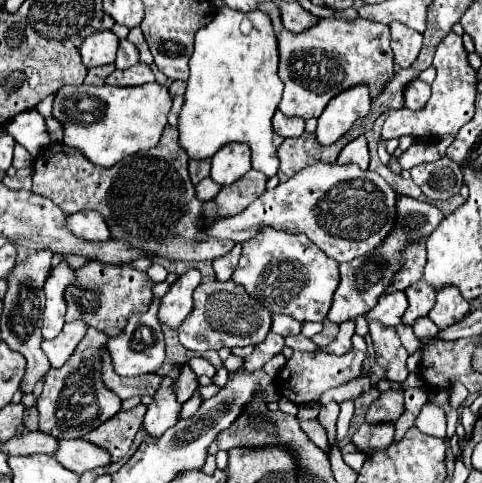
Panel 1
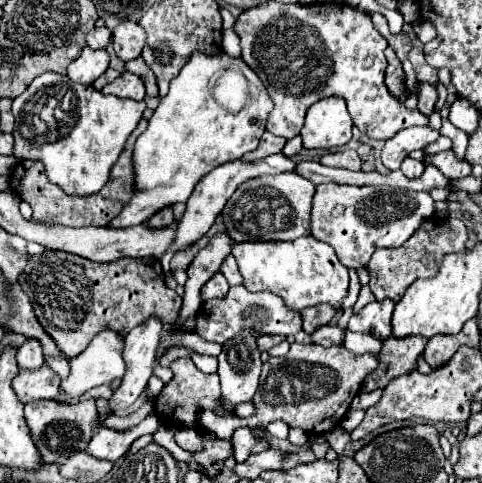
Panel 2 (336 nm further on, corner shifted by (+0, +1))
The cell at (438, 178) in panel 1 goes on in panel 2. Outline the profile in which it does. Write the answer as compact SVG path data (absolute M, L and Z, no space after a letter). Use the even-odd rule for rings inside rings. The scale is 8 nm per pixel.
M405 158L403 164L401 164L401 172L407 176L407 178L417 178L423 174L423 162L417 162L413 158Z

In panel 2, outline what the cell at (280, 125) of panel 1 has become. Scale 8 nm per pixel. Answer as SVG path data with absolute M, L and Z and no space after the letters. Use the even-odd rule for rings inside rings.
M265 132L265 134L261 136L261 142L259 142L257 150L245 154L241 160L243 160L243 162L255 162L255 160L261 160L261 158L265 158L265 156L279 154L279 152L283 150L283 146L285 146L285 140L283 140L283 138L273 136L271 132Z

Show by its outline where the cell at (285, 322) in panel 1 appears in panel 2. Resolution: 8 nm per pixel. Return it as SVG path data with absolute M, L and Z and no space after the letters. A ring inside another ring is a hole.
M321 326L311 334L311 340L321 346L333 346L333 344L343 344L345 340L345 330L339 326Z

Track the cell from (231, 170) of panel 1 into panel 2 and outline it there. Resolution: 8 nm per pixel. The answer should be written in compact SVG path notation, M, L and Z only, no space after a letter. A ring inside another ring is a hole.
M273 154L273 156L267 156L265 160L257 160L253 164L243 164L241 160L235 160L235 162L229 162L229 164L223 164L219 168L215 168L213 172L209 172L209 176L203 176L197 184L197 188L193 190L193 196L187 200L187 210L183 214L183 218L177 222L177 232L175 232L175 238L173 238L173 244L167 248L165 256L161 256L161 266L163 266L163 272L169 272L169 260L173 258L175 252L181 252L185 248L189 248L191 244L195 244L199 238L203 238L209 228L213 226L215 218L219 216L219 212L223 210L225 202L231 198L231 194L239 188L241 182L249 180L249 178L257 178L261 174L281 174L281 172L293 172L297 168L295 160L287 158L285 154Z

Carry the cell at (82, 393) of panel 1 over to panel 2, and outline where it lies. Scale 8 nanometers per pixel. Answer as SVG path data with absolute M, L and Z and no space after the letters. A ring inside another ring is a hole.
M37 400L25 406L25 422L31 430L31 440L35 448L41 452L43 462L59 462L65 464L73 452L81 452L87 448L93 432L97 430L97 410L95 400L77 402L75 406L59 406L55 400Z

